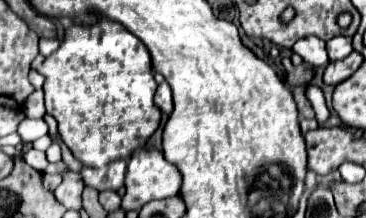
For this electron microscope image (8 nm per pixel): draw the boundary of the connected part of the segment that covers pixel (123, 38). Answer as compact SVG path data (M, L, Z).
M100 20L94 26L70 26L60 48L38 68L38 72L46 76L46 112L56 118L62 142L70 148L74 158L88 168L104 168L114 160L130 160L138 148L146 146L148 138L160 126L162 114L154 104L154 92L158 84L152 76L150 54L134 34L120 26L122 24L110 20Z

